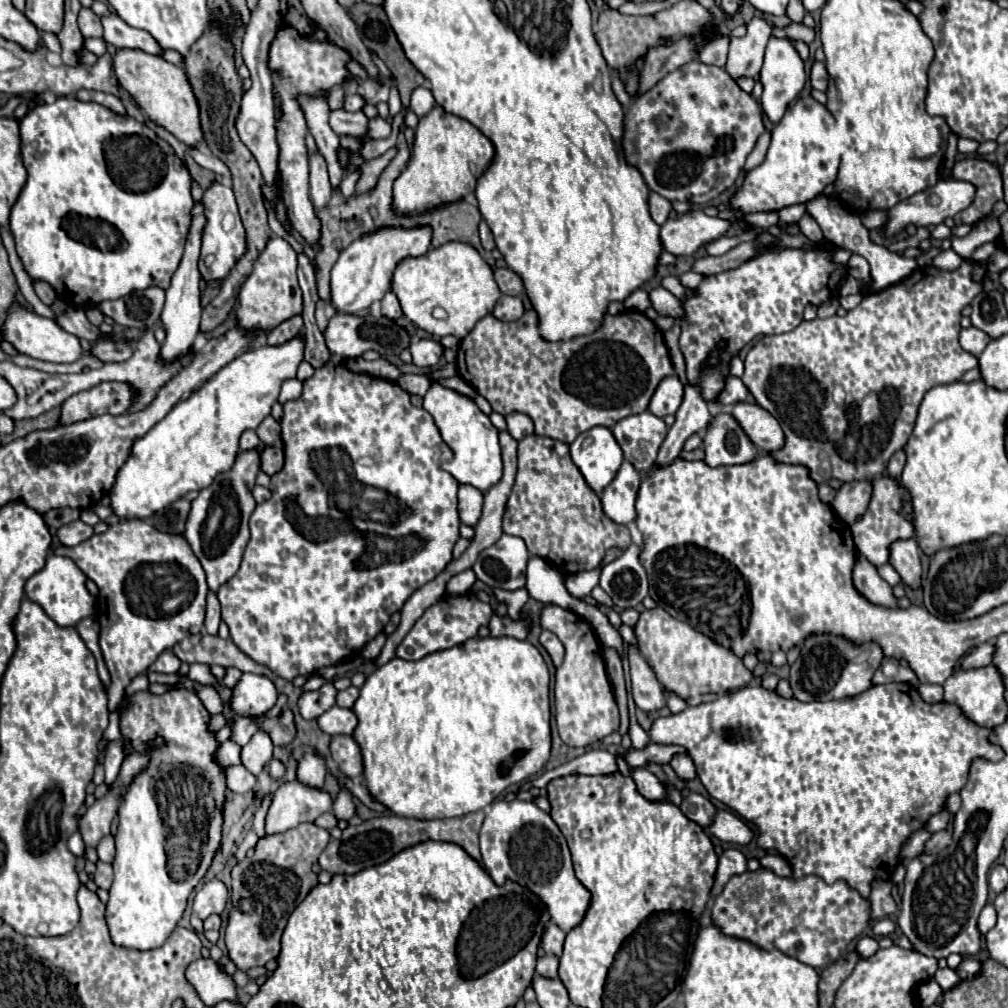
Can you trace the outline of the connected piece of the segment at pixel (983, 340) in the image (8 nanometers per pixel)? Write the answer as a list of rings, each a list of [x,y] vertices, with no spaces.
[[[974,326],[960,330],[960,346],[962,346],[966,352],[974,354],[974,356],[980,356],[980,352],[986,348],[988,342],[990,342],[990,336],[984,334],[984,332],[980,332],[980,330],[974,328]]]

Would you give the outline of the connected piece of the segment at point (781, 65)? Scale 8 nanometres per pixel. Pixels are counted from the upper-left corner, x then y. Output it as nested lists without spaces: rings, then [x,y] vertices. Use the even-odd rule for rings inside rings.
[[[770,38],[768,46],[766,46],[766,56],[764,56],[764,66],[760,72],[760,82],[762,82],[762,96],[760,96],[760,106],[764,110],[764,114],[768,116],[768,120],[772,124],[780,122],[780,118],[784,116],[788,104],[798,96],[798,92],[804,88],[806,82],[806,72],[804,72],[804,62],[798,56],[798,52],[794,50],[790,40],[782,40],[782,38]]]

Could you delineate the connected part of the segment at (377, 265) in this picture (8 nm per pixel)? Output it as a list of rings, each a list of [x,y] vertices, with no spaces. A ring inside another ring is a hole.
[[[384,228],[376,234],[362,236],[340,252],[330,274],[330,302],[338,314],[358,314],[370,308],[372,302],[382,300],[392,286],[392,272],[396,264],[408,256],[422,256],[430,248],[430,228]]]

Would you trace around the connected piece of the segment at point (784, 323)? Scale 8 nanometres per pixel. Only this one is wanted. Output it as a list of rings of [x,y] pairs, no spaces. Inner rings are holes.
[[[818,246],[812,250],[766,250],[736,270],[706,276],[696,288],[696,294],[684,302],[686,318],[682,322],[680,348],[686,358],[688,382],[700,384],[702,396],[708,402],[714,402],[724,386],[730,358],[738,354],[744,344],[760,334],[768,336],[794,330],[802,322],[804,306],[818,306],[834,296],[844,274],[846,268],[832,262],[832,250]],[[720,338],[728,340],[726,350],[720,354],[720,364],[716,368],[706,368],[704,360],[716,348]]]

